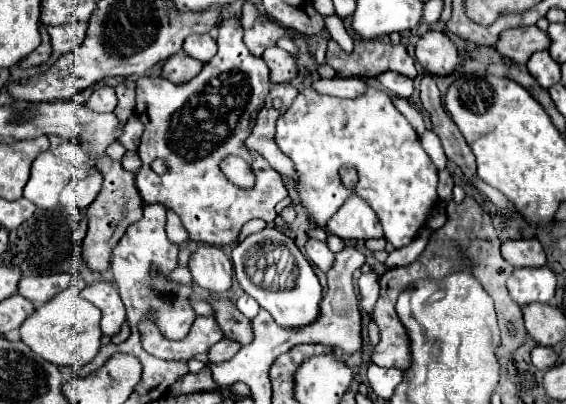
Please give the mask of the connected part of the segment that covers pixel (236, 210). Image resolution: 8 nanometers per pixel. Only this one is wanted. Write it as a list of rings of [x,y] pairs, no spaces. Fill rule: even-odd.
[[[222,19],[216,39],[218,53],[204,65],[198,77],[178,87],[162,77],[136,79],[134,113],[144,123],[138,153],[146,169],[154,159],[162,159],[168,167],[164,175],[142,173],[140,169],[136,187],[144,203],[162,203],[166,209],[174,211],[188,231],[188,239],[202,243],[210,241],[210,245],[234,243],[242,225],[250,219],[272,223],[276,219],[276,203],[288,197],[282,177],[270,169],[262,155],[244,145],[254,125],[254,117],[264,105],[270,87],[270,71],[262,59],[250,55],[242,38],[240,19]],[[144,113],[148,121],[144,121]],[[226,155],[240,155],[250,163],[256,175],[254,189],[238,189],[222,177],[218,161]]]

